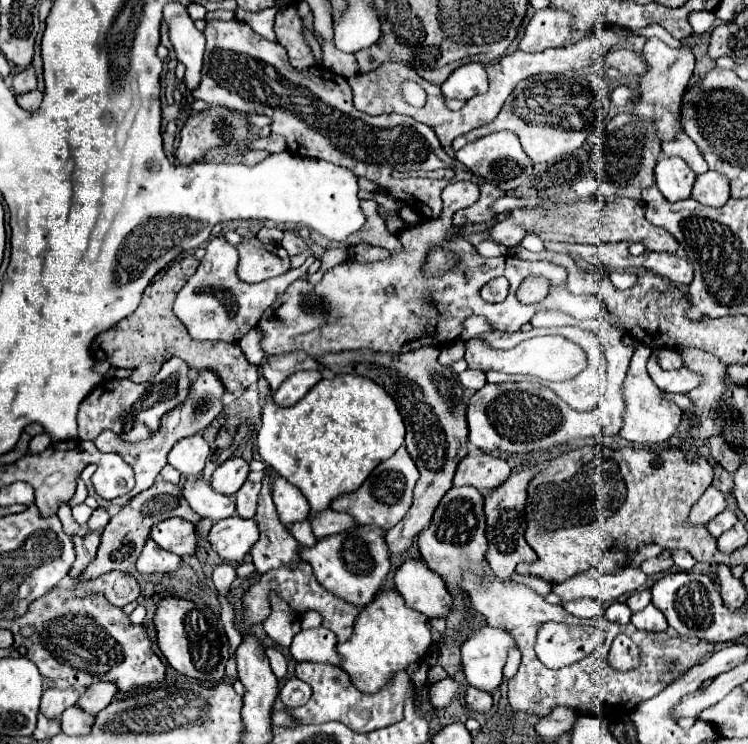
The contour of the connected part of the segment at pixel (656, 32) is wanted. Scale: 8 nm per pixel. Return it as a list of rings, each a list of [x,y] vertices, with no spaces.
[[[651,23],[649,27],[639,27],[639,29],[629,29],[633,35],[641,35],[641,37],[659,37],[661,41],[665,41],[667,45],[671,45],[671,47],[679,47],[681,45],[681,41],[677,41],[677,39],[673,39],[661,25],[657,25],[657,23]]]

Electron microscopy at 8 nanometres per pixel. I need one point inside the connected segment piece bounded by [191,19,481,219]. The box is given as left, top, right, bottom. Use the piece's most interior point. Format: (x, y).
(243, 71)

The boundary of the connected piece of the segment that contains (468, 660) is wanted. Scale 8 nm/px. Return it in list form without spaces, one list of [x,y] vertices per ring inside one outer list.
[[[479,625],[461,643],[461,661],[469,685],[493,693],[503,681],[503,667],[509,649],[517,645],[505,629]]]

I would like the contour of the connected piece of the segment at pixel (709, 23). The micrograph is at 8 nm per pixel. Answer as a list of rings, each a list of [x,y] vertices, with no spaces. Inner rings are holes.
[[[691,11],[689,23],[691,23],[695,33],[705,33],[713,27],[715,15],[713,15],[713,11]]]

